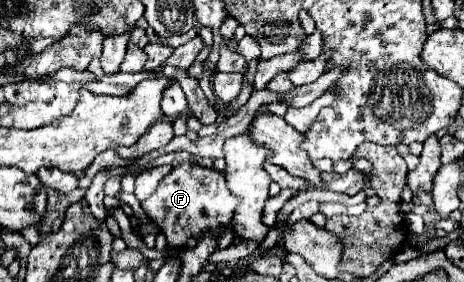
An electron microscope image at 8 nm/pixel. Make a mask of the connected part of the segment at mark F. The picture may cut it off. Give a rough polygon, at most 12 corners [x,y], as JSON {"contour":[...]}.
{"contour":[[175,166],[141,202],[185,248],[207,232],[231,230],[239,200],[223,174]]}

